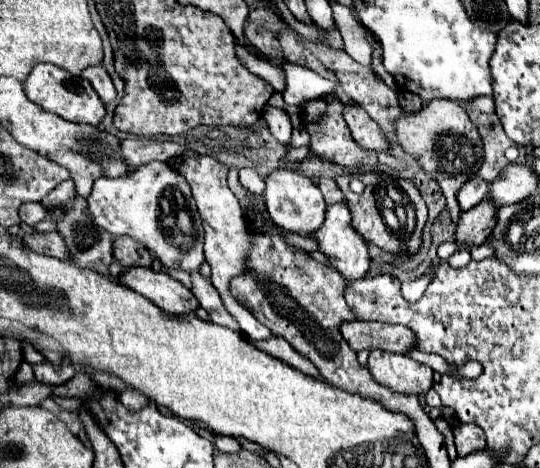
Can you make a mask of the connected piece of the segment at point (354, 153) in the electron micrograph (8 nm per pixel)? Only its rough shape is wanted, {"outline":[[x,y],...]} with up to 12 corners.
{"outline":[[332,96],[306,104],[310,148],[338,166],[374,166],[344,122]]}

